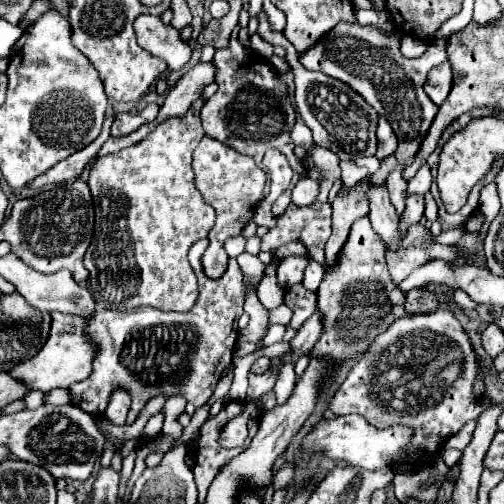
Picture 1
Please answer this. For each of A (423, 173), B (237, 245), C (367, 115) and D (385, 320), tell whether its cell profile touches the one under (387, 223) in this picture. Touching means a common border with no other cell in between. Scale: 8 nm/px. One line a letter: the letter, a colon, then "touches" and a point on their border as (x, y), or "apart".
A: apart
B: apart
C: apart
D: touches (376, 233)

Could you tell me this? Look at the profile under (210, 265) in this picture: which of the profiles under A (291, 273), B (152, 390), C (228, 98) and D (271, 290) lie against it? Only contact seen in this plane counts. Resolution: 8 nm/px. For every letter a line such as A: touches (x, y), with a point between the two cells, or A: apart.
A: apart
B: touches (206, 274)
C: touches (232, 147)
D: apart

